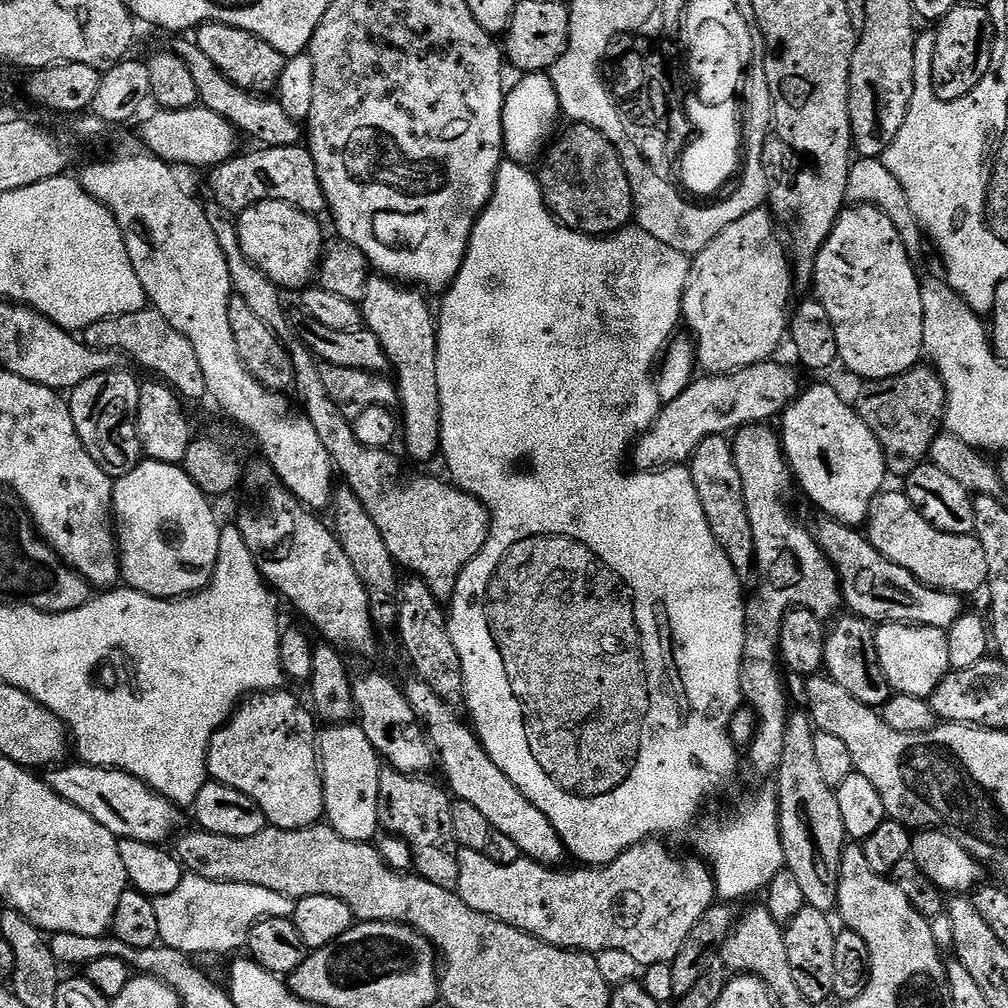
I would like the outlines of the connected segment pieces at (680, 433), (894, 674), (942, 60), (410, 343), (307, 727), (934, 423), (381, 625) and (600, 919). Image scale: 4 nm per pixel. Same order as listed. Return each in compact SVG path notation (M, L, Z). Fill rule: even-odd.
M770 359L765 360L763 364L746 366L737 372L704 374L699 378L693 379L689 388L682 391L678 398L661 407L660 413L656 416L652 427L635 441L634 447L630 452L630 460L636 463L635 467L641 472L684 466L691 461L698 442L706 442L706 438L711 436L732 434L753 424L772 422L775 416L777 419L787 410L788 405L800 395L802 383L800 384L794 369L787 368L784 364L776 363L775 359Z
M882 624L875 629L876 653L886 674L889 689L905 696L931 697L933 690L950 671L950 646L943 628L921 624Z
M961 3L951 8L948 15L939 21L936 41L932 44L932 95L937 101L957 100L966 98L982 82L982 78L990 70L992 61L992 14L987 7L975 8L972 4Z
M379 274L373 275L366 286L366 294L360 301L360 310L364 314L364 327L375 334L382 350L386 354L391 371L396 371L394 383L398 393L398 420L402 425L404 448L412 460L437 459L440 452L440 399L438 398L438 327L434 308L424 301L425 293L412 286L387 279Z
M285 690L253 694L237 707L228 721L212 735L208 747L208 775L215 783L225 784L246 798L258 802L258 810L269 825L282 830L302 830L321 823L324 816L324 795L318 755L318 720L307 707L300 705L296 696Z
M917 366L908 372L885 380L861 383L860 393L854 399L857 414L870 426L874 438L884 451L884 464L894 477L907 478L929 459L932 443L941 435L948 395L936 369Z
M345 483L332 489L332 502L330 505L330 527L336 533L342 550L346 552L346 558L350 560L350 566L354 566L354 574L358 574L359 581L366 588L366 598L370 598L370 614L372 623L377 629L395 629L398 606L396 595L400 589L398 565L393 560L390 550L386 550L386 542L382 542L382 533L378 526L374 526L374 518L366 514L366 506L354 494L354 490Z
M656 838L644 840L642 843L634 845L633 848L628 848L618 858L614 858L614 862L603 865L603 867L576 866L573 872L560 871L564 870L556 866L540 864L536 860L527 858L514 862L514 866L498 866L494 862L490 862L490 858L485 856L483 852L460 848L458 851L458 882L454 891L456 895L462 898L462 902L466 902L466 906L470 906L470 910L478 910L482 914L493 916L495 920L501 920L510 926L514 926L519 932L538 937L544 944L553 944L556 948L571 948L577 952L591 952L593 954L621 952L622 955L629 956L634 963L640 964L639 966L671 964L678 954L678 950L682 950L682 942L686 942L690 930L694 930L694 926L698 926L698 918L702 918L702 914L706 914L706 910L712 907L717 899L716 881L712 879L712 869L699 858L683 860L682 857L675 856L674 853L668 852L664 842Z

